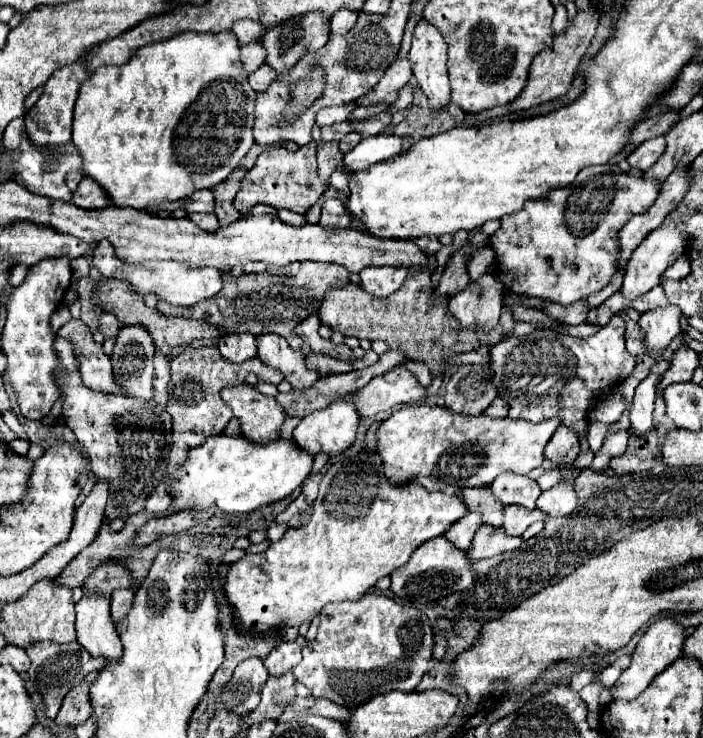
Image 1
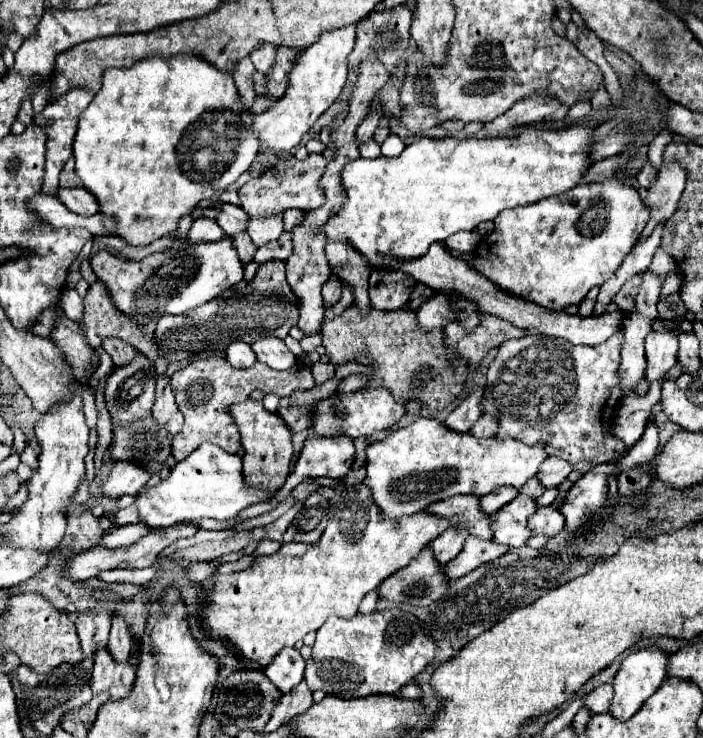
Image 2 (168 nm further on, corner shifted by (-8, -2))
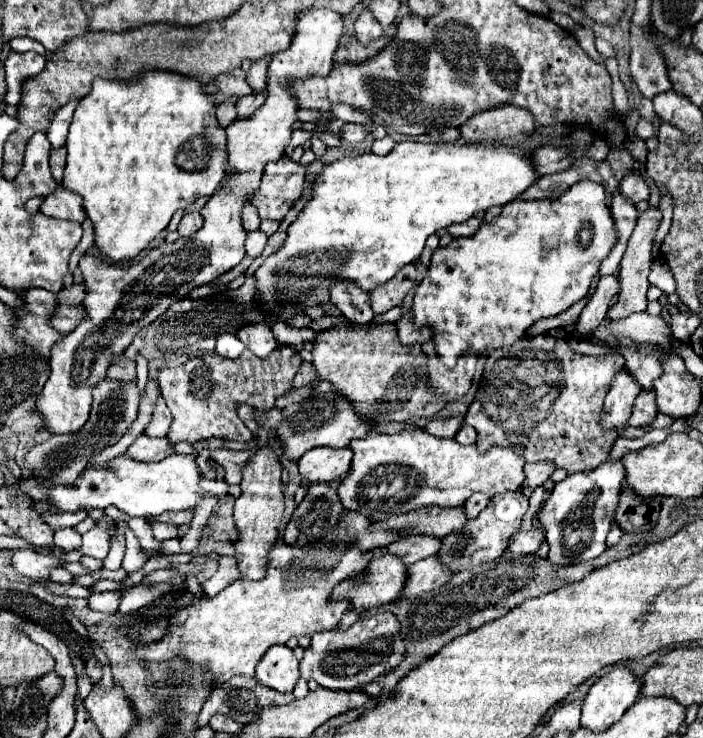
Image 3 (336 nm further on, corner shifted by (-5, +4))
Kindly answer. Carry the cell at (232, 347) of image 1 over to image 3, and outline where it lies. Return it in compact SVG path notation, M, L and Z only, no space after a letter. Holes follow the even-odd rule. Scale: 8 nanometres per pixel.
M235 334L217 336L215 352L217 352L219 356L225 356L225 358L237 358L243 350L245 350L245 344L243 344Z

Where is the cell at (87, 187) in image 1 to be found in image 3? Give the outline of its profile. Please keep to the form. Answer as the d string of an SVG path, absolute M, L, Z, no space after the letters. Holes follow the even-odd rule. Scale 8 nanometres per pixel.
M59 186L55 192L45 196L39 212L43 212L45 216L51 216L51 218L59 218L59 220L75 220L75 222L85 220L81 198L75 196L73 192L65 190L63 186Z

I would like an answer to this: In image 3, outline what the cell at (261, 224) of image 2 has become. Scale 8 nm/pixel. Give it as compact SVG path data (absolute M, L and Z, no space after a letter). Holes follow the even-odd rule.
M261 230L249 232L247 242L245 242L245 254L251 256L251 258L257 258L257 256L263 252L265 242L267 242L267 236L265 236Z

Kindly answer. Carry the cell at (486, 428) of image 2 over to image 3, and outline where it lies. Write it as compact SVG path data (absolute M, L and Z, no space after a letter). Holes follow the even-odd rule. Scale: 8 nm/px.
M463 424L463 428L461 428L461 430L457 432L457 436L455 436L455 440L457 440L459 444L473 444L475 438L477 438L477 432L475 432L471 426L467 426L467 424Z

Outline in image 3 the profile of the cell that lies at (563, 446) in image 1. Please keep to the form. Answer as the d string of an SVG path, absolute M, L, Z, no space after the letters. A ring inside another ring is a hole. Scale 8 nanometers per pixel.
M537 462L537 464L525 464L525 482L523 482L523 496L531 496L531 492L541 486L551 474L555 466L549 462Z

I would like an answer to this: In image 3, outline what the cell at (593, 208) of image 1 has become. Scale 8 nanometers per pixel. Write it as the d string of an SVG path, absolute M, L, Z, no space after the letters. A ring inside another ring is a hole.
M581 180L577 184L573 184L573 188L569 188L559 200L515 200L513 204L505 204L503 212L499 218L495 218L493 222L485 222L479 226L479 230L473 236L467 238L453 238L453 242L445 248L437 248L437 252L431 256L431 264L427 268L425 278L421 280L421 284L415 290L413 296L413 308L411 308L411 316L413 316L413 324L417 328L421 326L429 326L433 330L433 344L435 344L435 352L441 358L441 362L445 364L445 368L455 368L455 362L459 356L465 354L473 354L473 356L489 356L493 350L497 348L507 348L513 346L519 338L525 336L527 328L531 328L539 318L549 318L549 316L557 316L561 312L565 312L569 306L573 306L577 300L585 298L593 276L599 272L599 264L601 260L609 254L609 250L615 244L615 224L611 218L611 210L603 204L603 184L591 182L591 180Z

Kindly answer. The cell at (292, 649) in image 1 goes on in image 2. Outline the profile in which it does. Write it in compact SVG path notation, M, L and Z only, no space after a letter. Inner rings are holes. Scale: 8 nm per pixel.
M284 648L264 668L264 672L280 692L290 692L296 684L302 682L304 664L306 662L296 648Z

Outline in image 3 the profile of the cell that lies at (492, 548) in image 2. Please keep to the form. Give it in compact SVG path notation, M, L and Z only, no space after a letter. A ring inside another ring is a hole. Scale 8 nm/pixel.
M435 556L419 560L417 564L407 566L407 580L401 598L413 598L419 596L421 592L439 590L449 578L451 578L449 568L441 564L441 560L437 560Z

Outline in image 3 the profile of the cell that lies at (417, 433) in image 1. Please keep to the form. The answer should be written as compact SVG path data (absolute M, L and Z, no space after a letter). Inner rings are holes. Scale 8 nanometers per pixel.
M409 428L393 436L371 430L365 438L353 440L349 448L353 452L353 462L351 462L351 472L339 484L339 498L345 510L361 512L361 516L373 522L383 522L393 514L405 514L423 506L457 508L457 506L463 506L465 500L475 492L483 492L487 496L503 494L509 490L515 492L523 486L523 480L525 480L525 472L523 472L525 462L521 460L521 452L517 452L515 448L493 446L483 456L477 452L475 444L461 446L453 438L435 438L421 428Z

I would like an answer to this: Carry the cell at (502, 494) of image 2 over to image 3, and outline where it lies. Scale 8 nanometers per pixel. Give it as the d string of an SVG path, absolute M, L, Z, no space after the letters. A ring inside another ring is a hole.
M473 494L467 502L465 502L465 516L467 518L475 518L489 502L489 496L485 494Z

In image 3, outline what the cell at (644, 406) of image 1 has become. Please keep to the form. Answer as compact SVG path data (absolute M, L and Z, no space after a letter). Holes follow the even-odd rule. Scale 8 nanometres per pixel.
M619 460L613 462L605 462L601 466L597 466L591 472L577 472L567 476L565 480L557 482L553 486L551 496L547 498L547 502L543 504L543 508L537 514L537 520L541 524L541 528L545 530L545 540L549 544L549 556L547 560L553 566L569 566L569 564L577 564L577 562L585 562L585 560L593 560L599 554L605 552L605 538L615 522L615 508L619 502L619 494L623 488L623 480L625 480L625 468L621 466Z

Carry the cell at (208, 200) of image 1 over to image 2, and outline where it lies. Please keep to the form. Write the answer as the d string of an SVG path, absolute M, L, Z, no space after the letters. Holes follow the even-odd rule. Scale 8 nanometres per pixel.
M220 204L216 208L216 222L220 224L220 228L228 234L228 236L234 236L238 234L240 230L246 228L246 222L248 222L248 214L240 208L240 206L232 206L232 204Z

